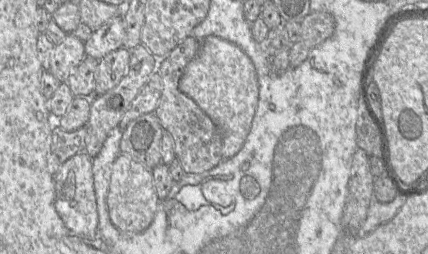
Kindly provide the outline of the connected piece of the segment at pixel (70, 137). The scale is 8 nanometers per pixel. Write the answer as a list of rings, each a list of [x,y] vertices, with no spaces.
[[[56,125],[52,130],[51,146],[47,158],[49,173],[55,175],[64,162],[75,154],[85,151],[86,142],[86,127],[67,132]]]

